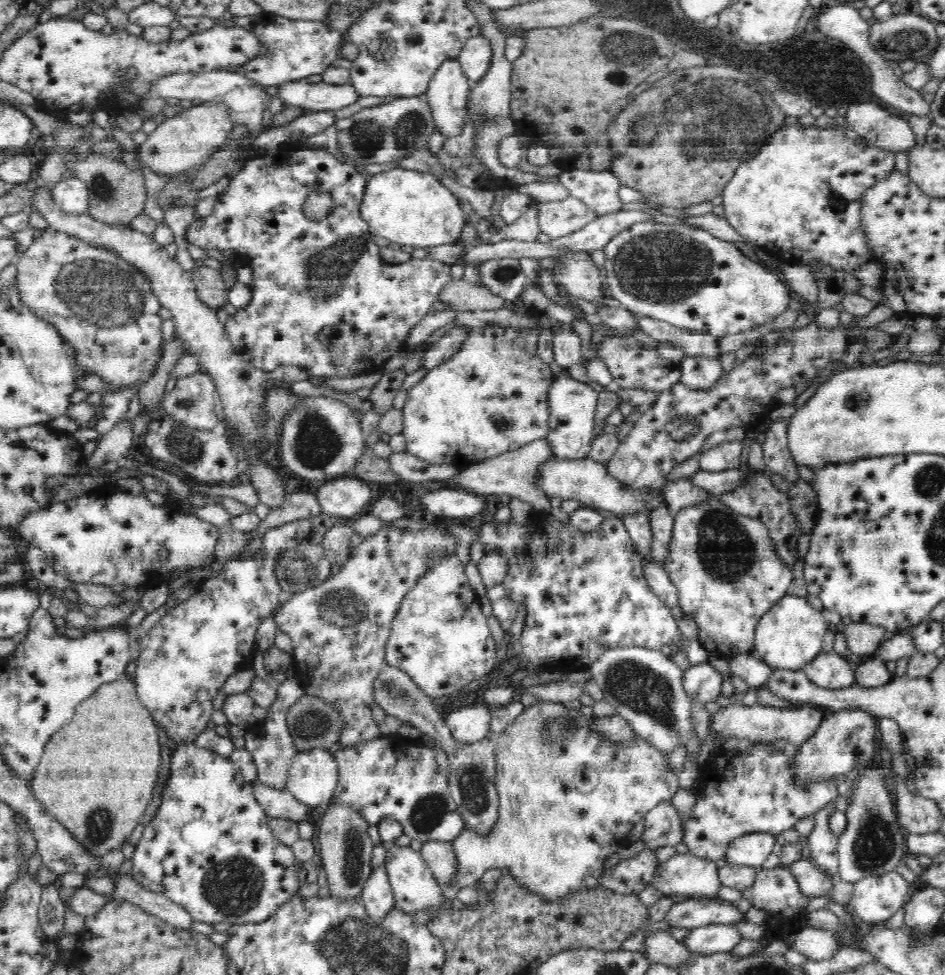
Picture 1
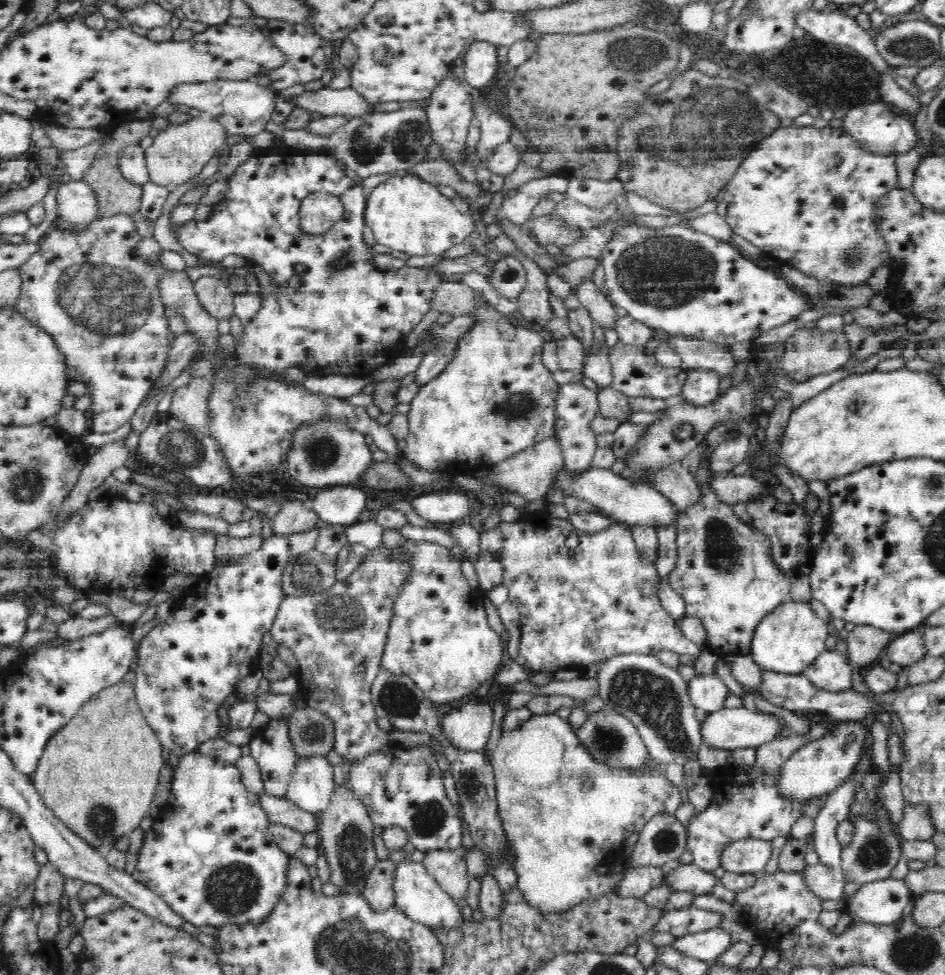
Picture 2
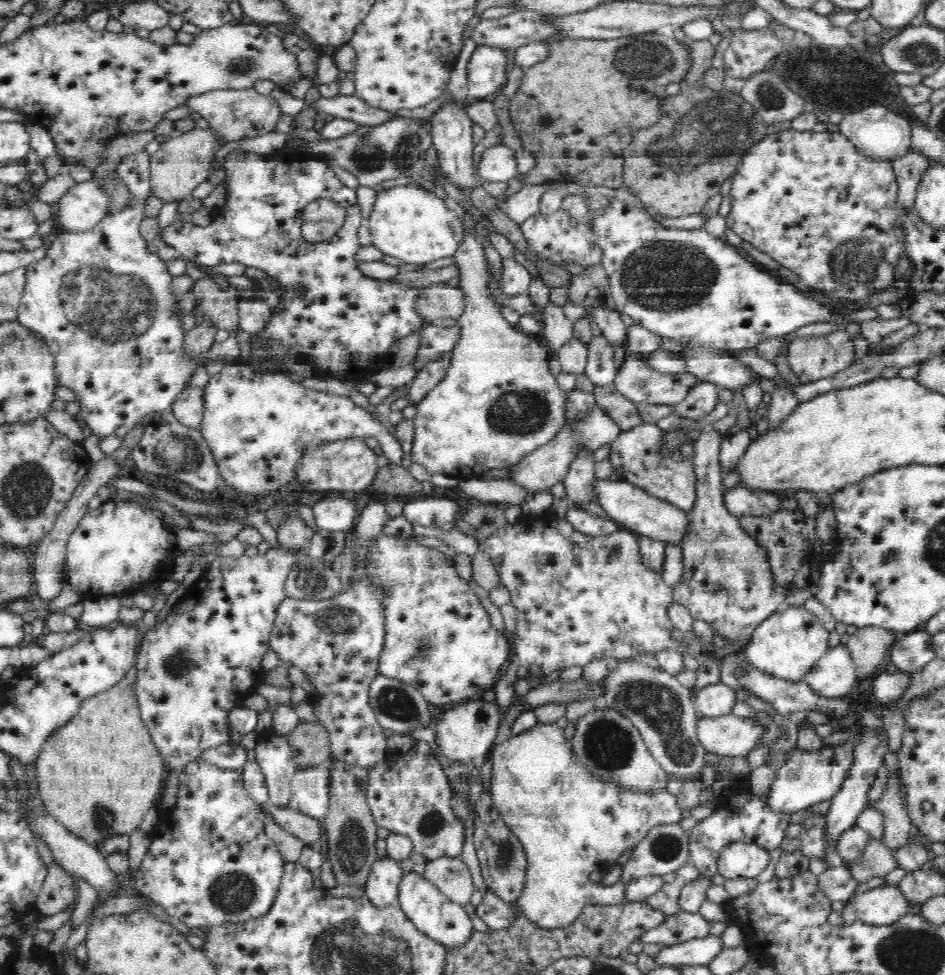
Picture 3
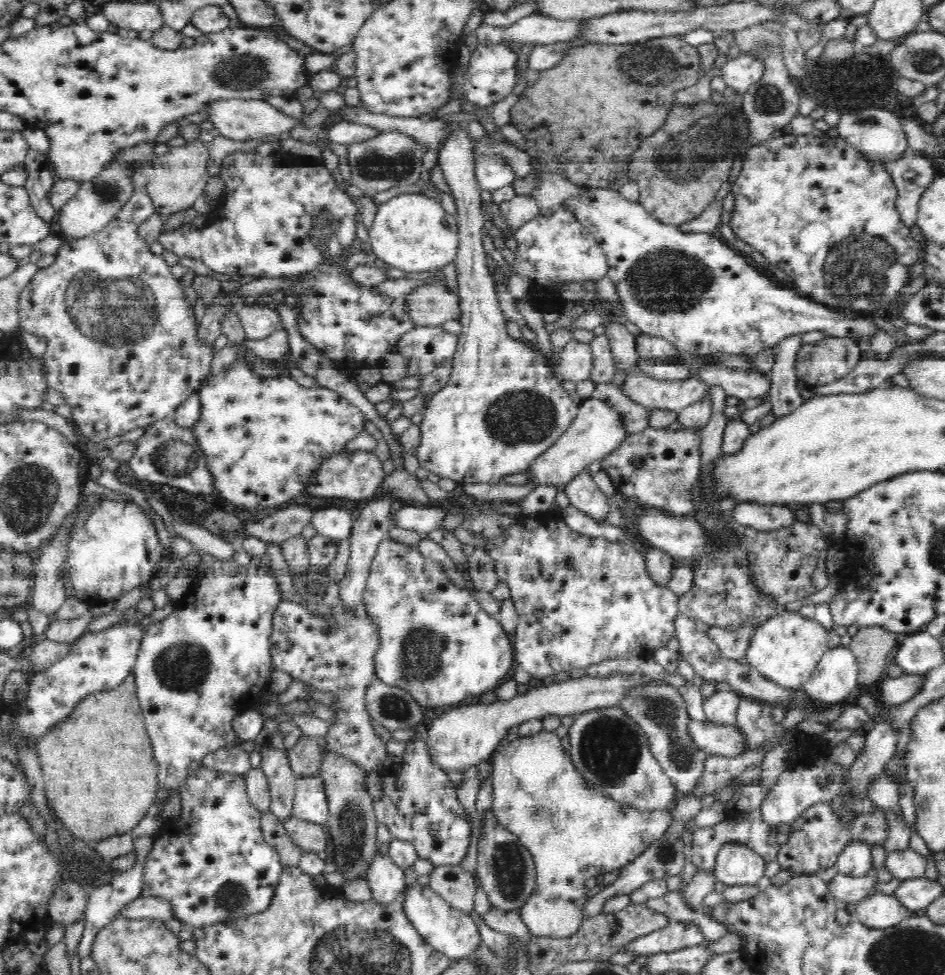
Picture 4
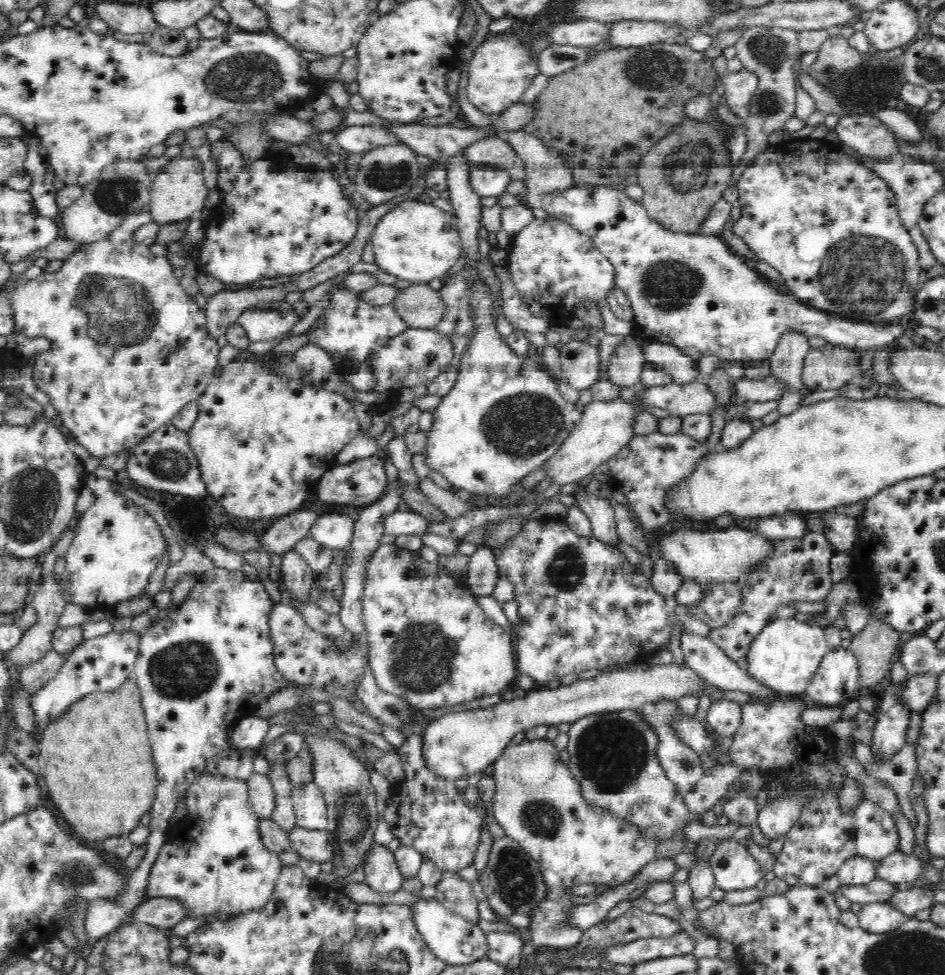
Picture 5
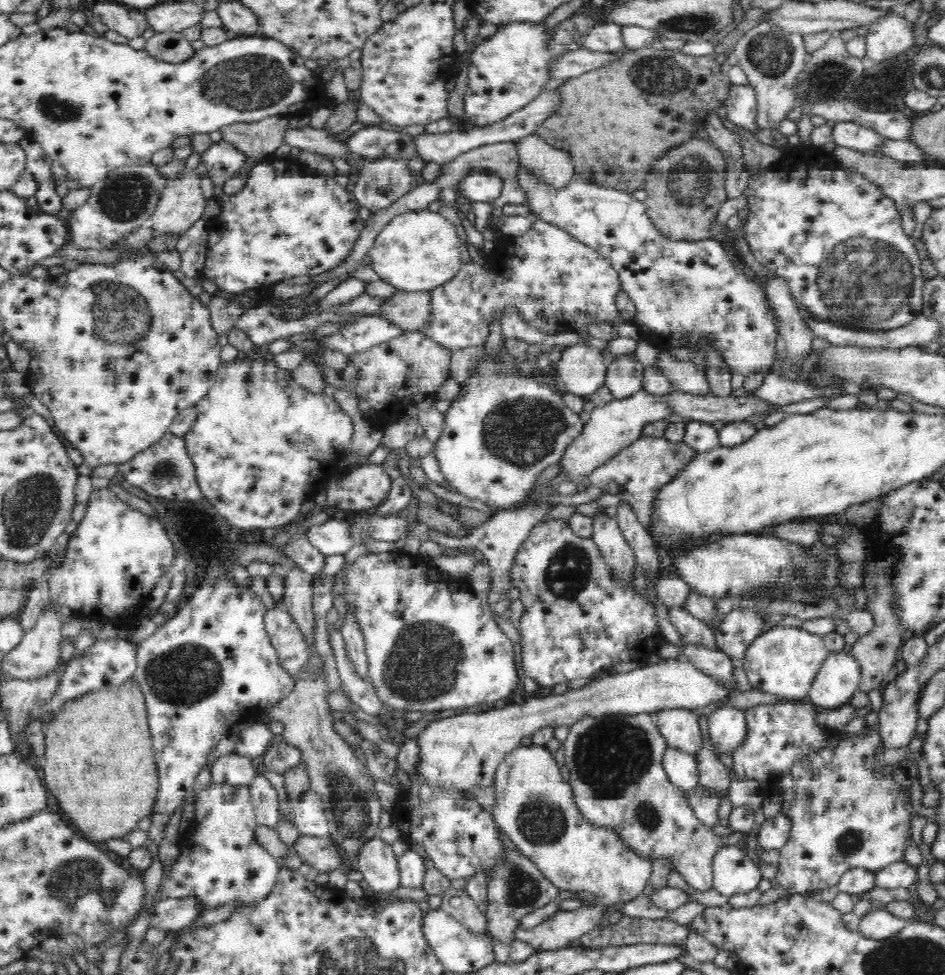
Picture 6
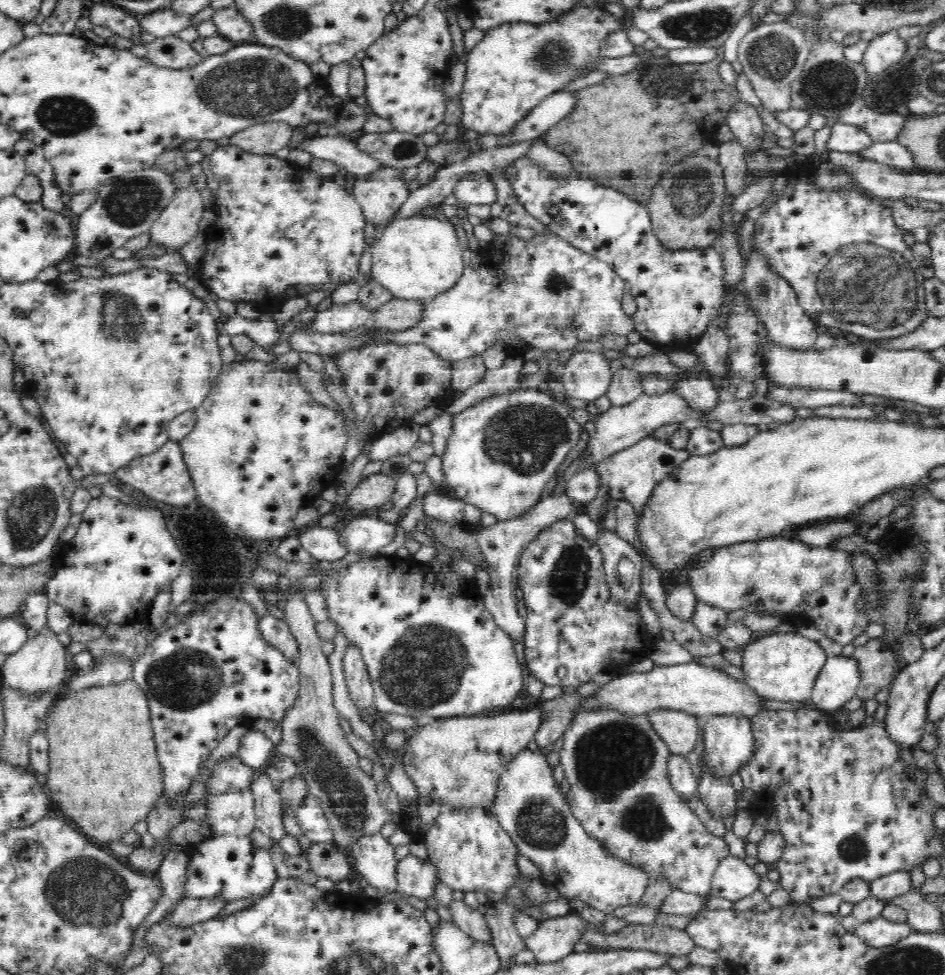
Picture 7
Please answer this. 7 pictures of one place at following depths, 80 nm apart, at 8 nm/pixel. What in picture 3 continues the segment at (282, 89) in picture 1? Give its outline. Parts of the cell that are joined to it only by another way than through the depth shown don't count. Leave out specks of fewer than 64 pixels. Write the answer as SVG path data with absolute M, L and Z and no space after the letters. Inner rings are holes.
M338 94L332 98L321 96L316 102L310 104L318 113L323 112L335 118L351 120L355 124L367 126L380 126L382 122L393 117L390 111L371 108L355 94Z

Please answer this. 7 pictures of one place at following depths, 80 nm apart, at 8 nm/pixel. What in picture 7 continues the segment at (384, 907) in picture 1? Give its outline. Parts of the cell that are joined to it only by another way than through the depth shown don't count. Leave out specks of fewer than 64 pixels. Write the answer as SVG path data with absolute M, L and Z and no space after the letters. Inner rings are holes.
M381 833L356 839L348 852L354 858L354 868L358 870L368 885L379 891L395 892L398 888L394 855L395 846Z

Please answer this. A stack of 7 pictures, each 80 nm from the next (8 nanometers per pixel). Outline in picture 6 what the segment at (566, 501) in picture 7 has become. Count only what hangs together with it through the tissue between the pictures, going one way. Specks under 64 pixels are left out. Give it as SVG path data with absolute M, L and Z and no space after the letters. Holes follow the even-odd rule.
M538 502L532 503L530 506L524 506L523 508L516 508L516 510L500 510L498 514L494 514L480 526L476 526L467 537L449 537L446 534L442 534L434 529L424 528L422 524L418 526L418 530L414 530L414 537L420 541L434 541L438 545L442 545L444 548L478 548L480 552L485 556L492 569L492 584L490 584L490 593L486 598L486 602L489 605L494 614L498 617L503 617L510 622L510 604L512 600L509 599L507 590L514 587L511 584L511 566L513 565L515 556L518 550L521 549L522 542L530 534L532 527L538 523L542 523L548 519L546 516L547 510L550 507L550 503L539 505Z

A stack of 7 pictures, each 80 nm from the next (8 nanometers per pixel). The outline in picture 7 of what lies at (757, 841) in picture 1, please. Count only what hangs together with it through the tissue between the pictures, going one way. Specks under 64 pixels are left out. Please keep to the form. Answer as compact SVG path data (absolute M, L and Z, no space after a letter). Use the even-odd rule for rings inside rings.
M731 853L727 854L715 871L710 894L732 902L758 891L763 873Z

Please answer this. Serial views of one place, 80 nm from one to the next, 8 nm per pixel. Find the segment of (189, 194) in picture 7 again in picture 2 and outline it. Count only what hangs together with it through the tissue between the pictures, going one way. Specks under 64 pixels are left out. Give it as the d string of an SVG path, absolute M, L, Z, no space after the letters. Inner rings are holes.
M204 114L190 117L190 122L177 127L169 126L165 130L160 130L152 146L146 148L146 164L149 180L170 190L198 176L204 166L222 150L227 140L226 128L221 126L219 119Z

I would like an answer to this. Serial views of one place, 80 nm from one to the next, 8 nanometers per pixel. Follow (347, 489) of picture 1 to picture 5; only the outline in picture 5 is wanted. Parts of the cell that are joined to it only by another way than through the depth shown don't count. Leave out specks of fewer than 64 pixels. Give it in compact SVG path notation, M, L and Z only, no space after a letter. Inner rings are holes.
M324 513L309 530L309 536L330 549L338 550L349 546L354 534L355 522L348 515Z

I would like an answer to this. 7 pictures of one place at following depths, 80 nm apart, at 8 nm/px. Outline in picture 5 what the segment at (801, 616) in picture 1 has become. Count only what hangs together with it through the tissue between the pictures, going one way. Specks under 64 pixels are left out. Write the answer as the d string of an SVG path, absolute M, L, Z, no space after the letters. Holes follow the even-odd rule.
M794 617L786 620L772 618L754 638L747 652L749 677L760 682L760 685L764 685L771 692L780 692L794 698L802 695L808 688L828 651L830 646L826 641L824 628L807 621L799 622Z

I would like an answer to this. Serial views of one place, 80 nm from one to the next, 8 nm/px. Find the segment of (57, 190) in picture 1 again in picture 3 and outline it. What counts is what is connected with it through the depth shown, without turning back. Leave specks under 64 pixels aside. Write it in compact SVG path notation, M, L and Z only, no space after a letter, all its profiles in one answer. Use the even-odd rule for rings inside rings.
M96 181L76 183L75 188L59 202L57 229L84 233L109 216L111 203Z

